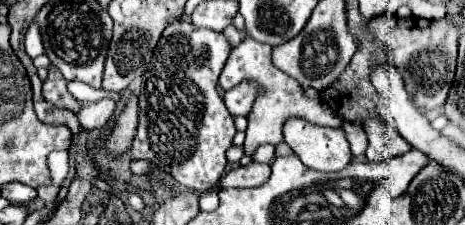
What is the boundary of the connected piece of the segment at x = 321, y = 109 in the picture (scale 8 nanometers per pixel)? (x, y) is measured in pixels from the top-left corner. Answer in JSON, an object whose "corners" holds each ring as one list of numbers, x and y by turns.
{"corners":[[246,36,236,48,232,48,226,66,220,74,220,86,224,90,230,90,232,86,238,86,242,80,256,80,262,86,262,94,256,98,250,114,248,114,248,128,246,128,246,140,244,140,244,152,252,156,258,146,262,144,278,144,282,142,282,126,288,118,300,116,312,124,320,126,332,126,338,128,342,120,334,114,332,108,328,108,320,98,310,100,302,94,302,86,292,80,290,76,282,74,270,60,272,46,266,46,262,42,256,42,254,38]]}

